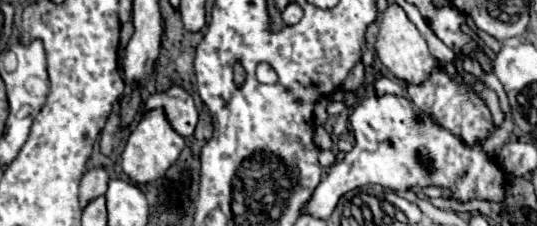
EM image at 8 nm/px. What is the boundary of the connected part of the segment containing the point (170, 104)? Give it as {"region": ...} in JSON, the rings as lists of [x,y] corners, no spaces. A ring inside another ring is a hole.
{"region":[[[171,86],[167,92],[151,94],[147,98],[147,110],[151,108],[163,108],[167,120],[181,136],[191,136],[197,126],[197,108],[193,104],[193,98],[181,88]]]}

